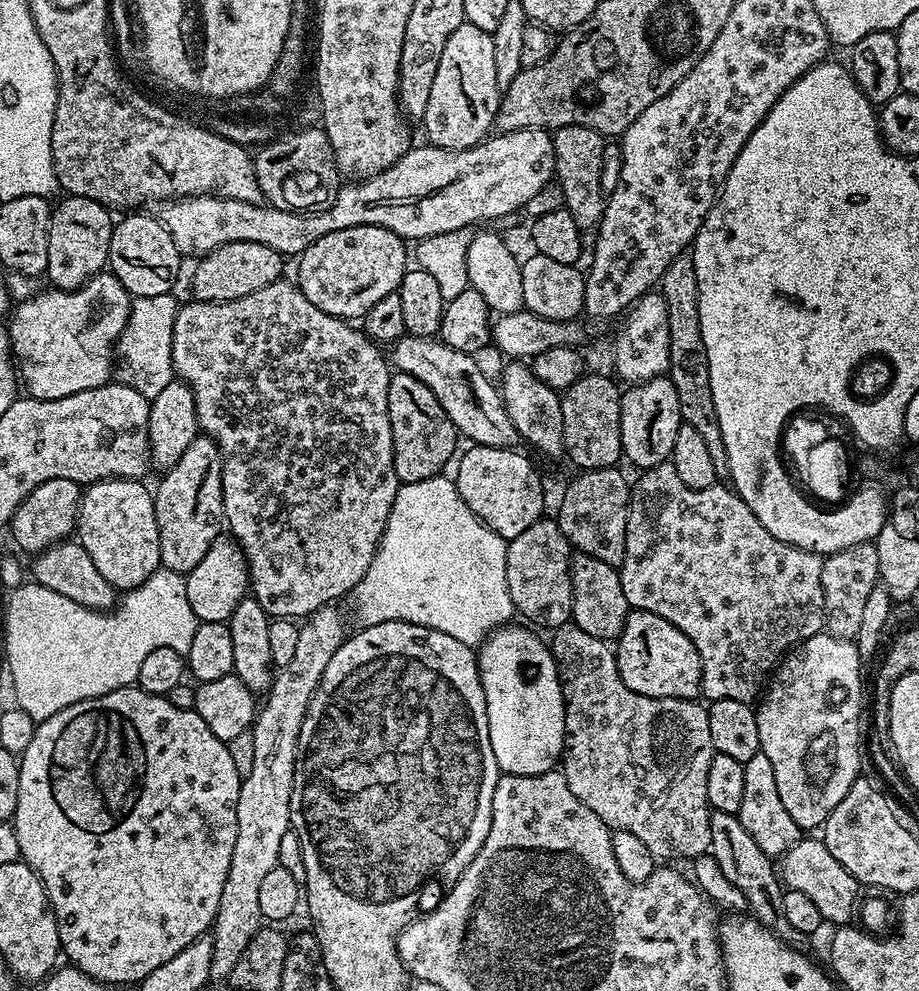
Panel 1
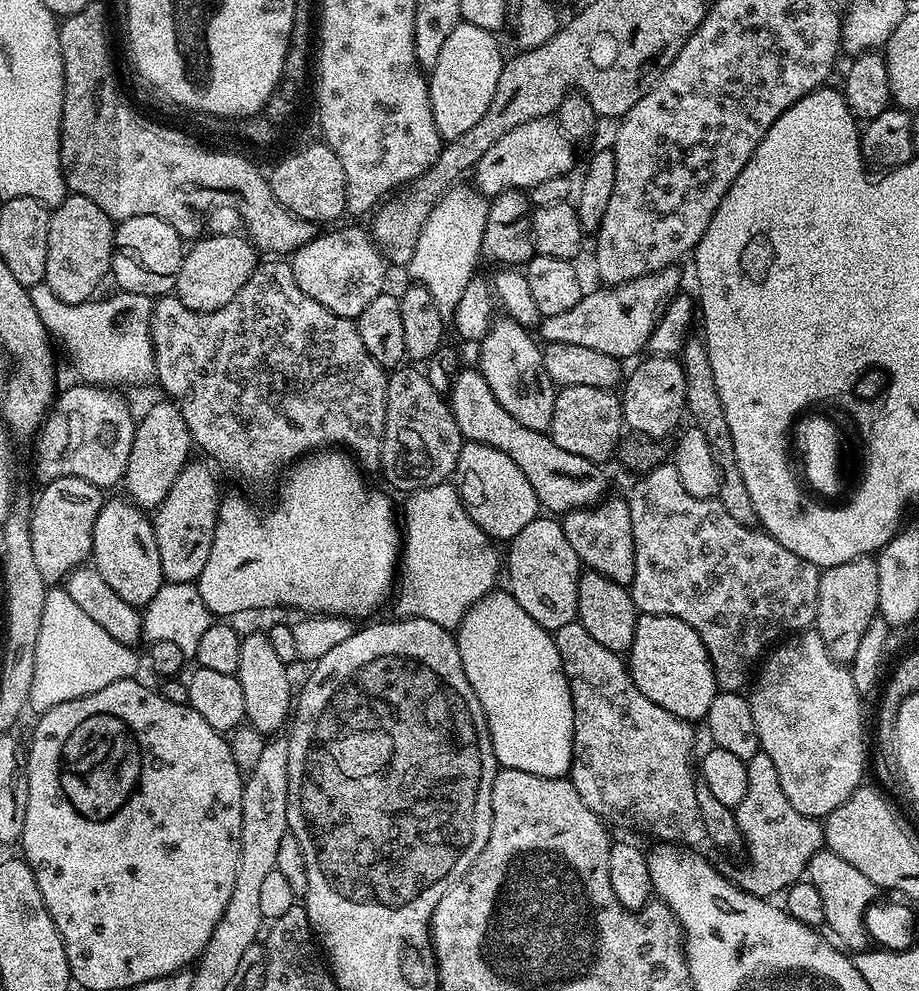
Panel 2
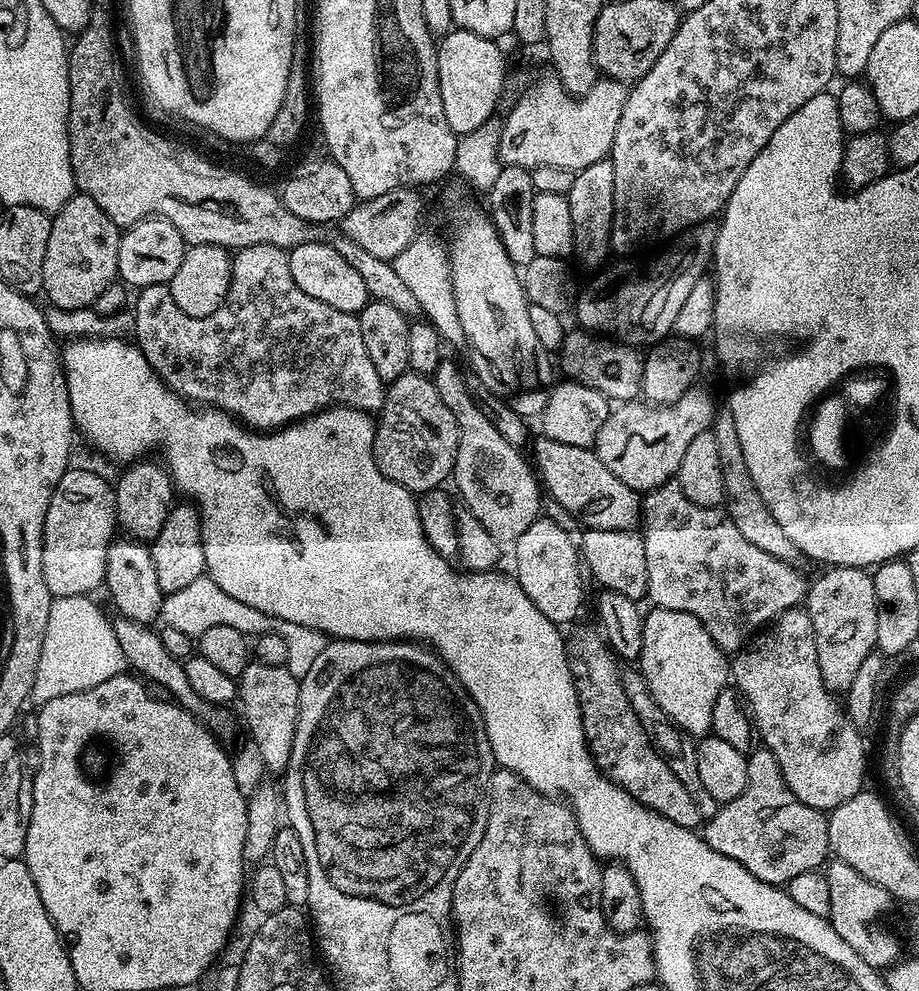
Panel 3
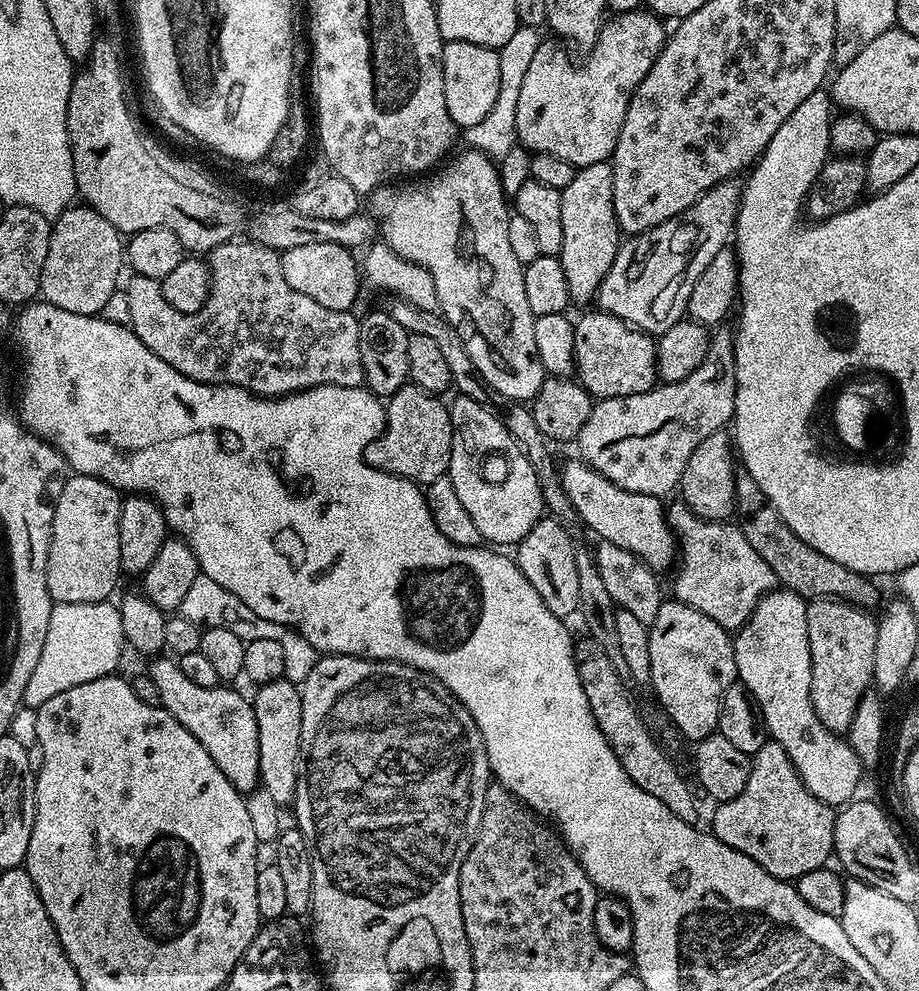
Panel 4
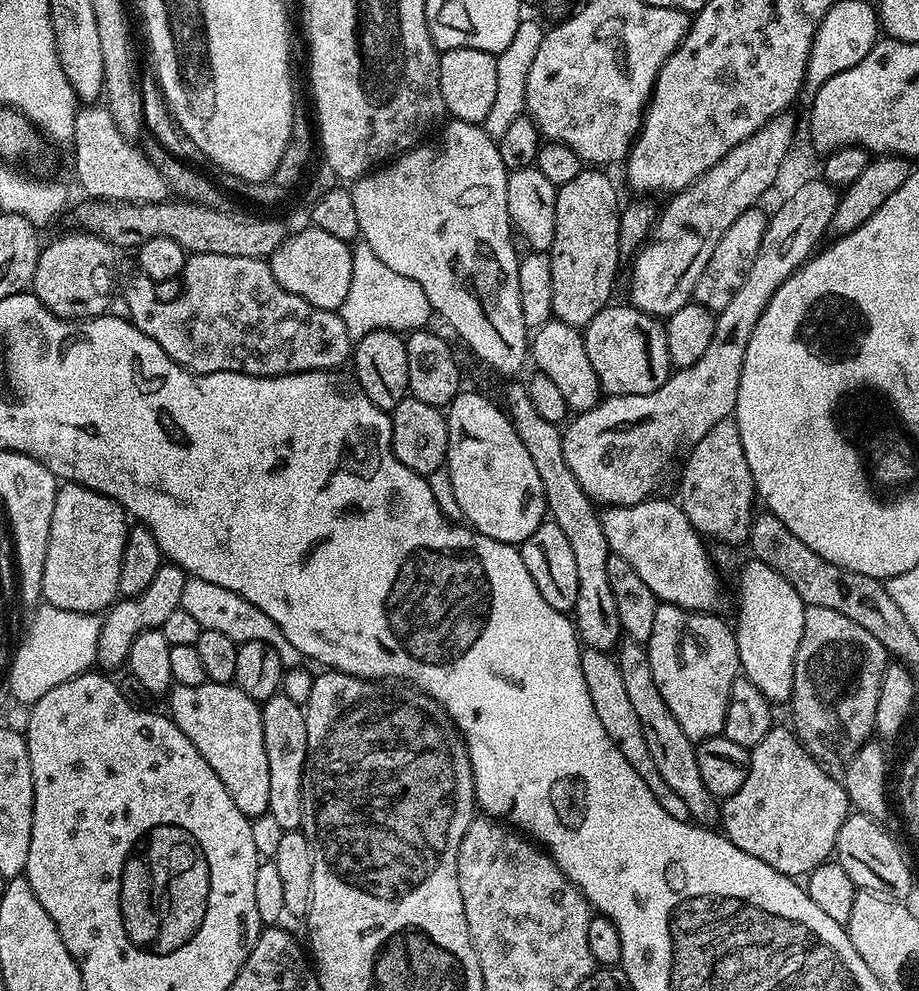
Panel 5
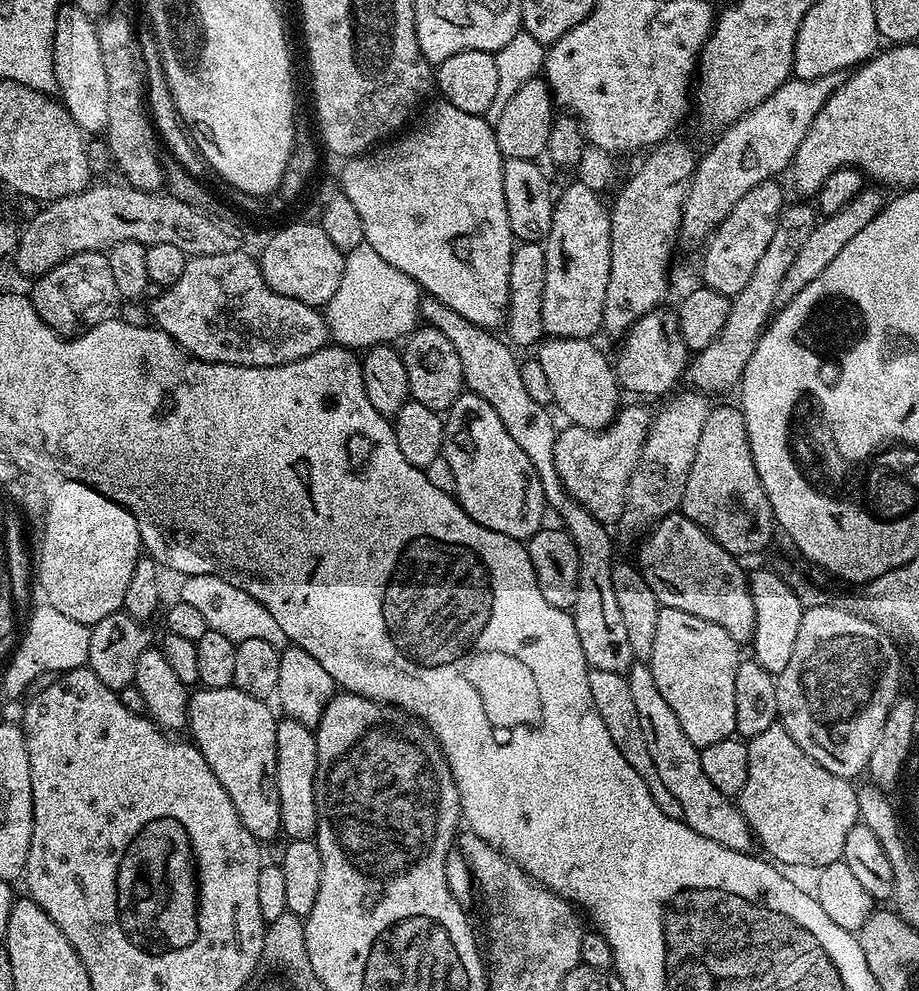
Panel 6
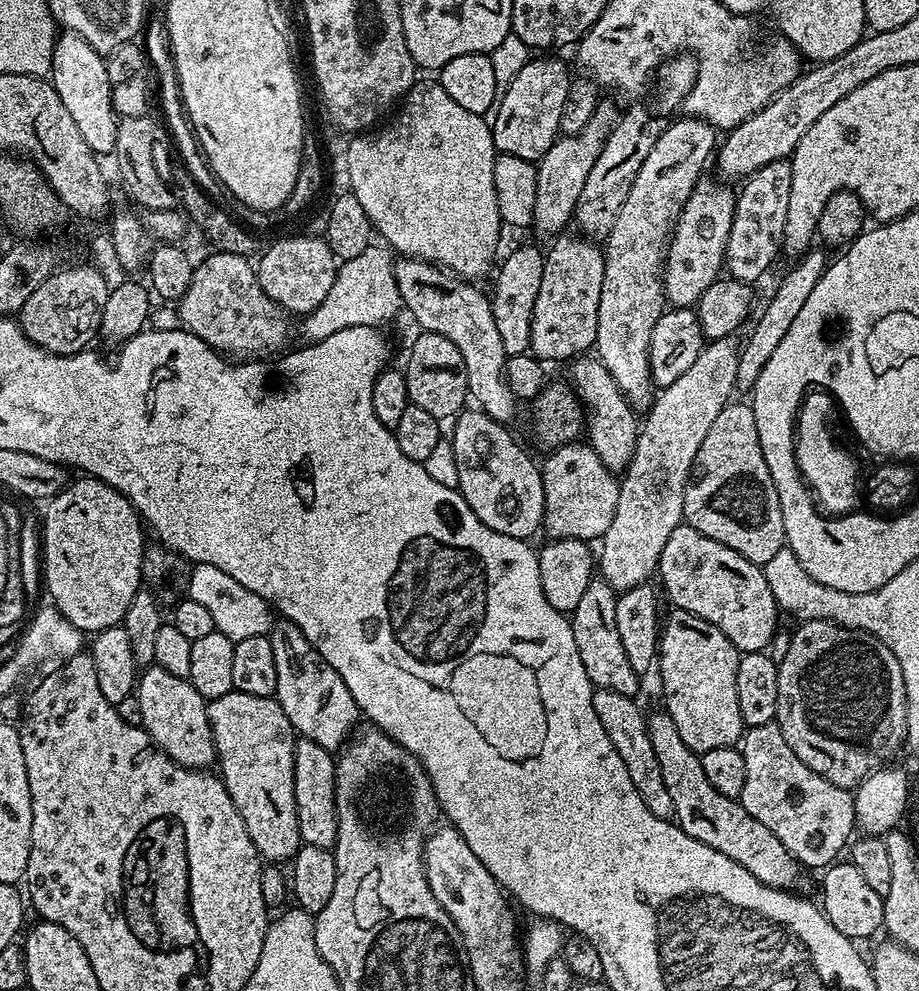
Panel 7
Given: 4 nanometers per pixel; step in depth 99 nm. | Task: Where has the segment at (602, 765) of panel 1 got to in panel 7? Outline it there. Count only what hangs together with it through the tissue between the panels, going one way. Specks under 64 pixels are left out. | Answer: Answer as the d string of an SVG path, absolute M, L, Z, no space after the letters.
M605 688L595 689L592 701L594 702L594 714L598 714L598 722L602 722L602 730L606 730L606 738L614 742L614 750L618 750L622 762L626 762L630 782L634 782L634 790L638 790L642 802L646 802L646 810L650 810L654 818L672 820L674 798L670 798L670 790L666 782L662 782L662 770L658 770L658 758L654 754L654 746L650 746L645 709L640 709L633 697Z

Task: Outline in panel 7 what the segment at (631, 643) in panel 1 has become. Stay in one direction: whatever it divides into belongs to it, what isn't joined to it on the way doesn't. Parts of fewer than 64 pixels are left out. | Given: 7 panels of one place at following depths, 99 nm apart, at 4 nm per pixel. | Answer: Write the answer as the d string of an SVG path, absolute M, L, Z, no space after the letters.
M681 608L669 613L663 617L658 645L663 707L674 718L674 726L691 752L703 754L739 745L746 731L742 710L738 710L736 681L742 653L718 626L710 626L710 622Z

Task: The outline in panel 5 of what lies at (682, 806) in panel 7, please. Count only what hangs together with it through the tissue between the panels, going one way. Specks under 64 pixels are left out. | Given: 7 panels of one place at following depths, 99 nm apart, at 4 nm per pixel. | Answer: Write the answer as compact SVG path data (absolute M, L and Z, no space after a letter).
M635 642L621 643L616 661L618 670L622 670L626 694L642 722L642 734L646 737L646 746L650 746L650 758L654 758L658 774L662 774L666 786L670 786L670 790L674 790L674 794L678 794L678 798L686 802L689 817L693 821L704 826L711 825L718 816L717 797L712 796L710 790L706 790L698 774L696 744L690 738L686 738L686 734L682 734L682 726L678 726L674 714L670 714L670 706L666 706L662 694L658 694L658 686L654 686L654 673L650 671L647 647Z

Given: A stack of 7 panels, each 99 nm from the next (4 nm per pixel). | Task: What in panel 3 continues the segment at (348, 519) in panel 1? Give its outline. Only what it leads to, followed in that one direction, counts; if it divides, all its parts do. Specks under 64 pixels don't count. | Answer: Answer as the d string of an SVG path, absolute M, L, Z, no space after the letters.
M259 244L258 246L246 246L239 249L232 256L232 277L228 293L224 296L223 304L214 310L206 318L190 318L178 310L174 298L170 294L167 284L158 286L146 286L139 289L134 296L134 343L141 354L150 362L150 366L160 375L160 379L183 396L189 402L195 402L200 406L211 406L220 408L229 416L240 421L241 424L253 430L275 430L291 424L294 420L303 420L305 416L313 416L321 408L343 406L346 408L357 408L369 414L379 413L380 407L384 405L384 393L386 383L374 370L374 362L370 362L370 354L366 354L366 346L362 343L362 330L360 329L359 315L342 310L334 310L334 306L326 306L326 302L318 302L318 298L310 298L303 290L298 290L298 282L290 278L290 264L288 252L273 244Z

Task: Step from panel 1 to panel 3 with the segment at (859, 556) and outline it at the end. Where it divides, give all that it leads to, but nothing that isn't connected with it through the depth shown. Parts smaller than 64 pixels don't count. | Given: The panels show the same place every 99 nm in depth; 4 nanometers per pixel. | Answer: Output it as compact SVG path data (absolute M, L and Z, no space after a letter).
M829 567L815 581L808 585L806 607L814 622L814 642L818 646L818 670L822 670L822 682L834 694L847 693L850 682L858 675L863 660L872 652L877 651L878 638L878 602L874 594L872 572L862 568Z

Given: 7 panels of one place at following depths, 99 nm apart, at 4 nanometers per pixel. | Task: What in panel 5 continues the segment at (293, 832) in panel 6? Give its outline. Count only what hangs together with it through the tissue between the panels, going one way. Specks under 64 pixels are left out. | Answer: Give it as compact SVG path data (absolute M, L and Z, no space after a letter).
M277 694L263 701L262 734L266 742L266 766L270 766L270 806L267 815L280 832L295 832L303 825L302 774L308 747L306 746L306 718L301 705L289 696Z

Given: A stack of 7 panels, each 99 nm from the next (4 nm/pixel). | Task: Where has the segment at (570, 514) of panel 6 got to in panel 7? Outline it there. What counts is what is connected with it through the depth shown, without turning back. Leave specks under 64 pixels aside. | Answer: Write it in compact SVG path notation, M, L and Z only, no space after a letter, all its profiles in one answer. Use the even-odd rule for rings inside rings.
M400 258L393 263L392 270L398 284L400 303L416 319L417 329L442 334L442 338L454 342L462 362L466 362L468 395L479 411L485 412L503 425L516 416L518 401L510 386L504 381L502 337L494 322L491 299L469 282L451 272L428 264L425 260ZM594 578L590 586L586 586L586 594L582 594L578 606L570 614L574 643L578 646L578 658L582 658L582 666L593 689L605 688L635 697L636 691L642 688L642 680L627 661L626 650L622 647L622 640L618 638L618 626L614 619L616 597L617 593L613 592L603 578Z

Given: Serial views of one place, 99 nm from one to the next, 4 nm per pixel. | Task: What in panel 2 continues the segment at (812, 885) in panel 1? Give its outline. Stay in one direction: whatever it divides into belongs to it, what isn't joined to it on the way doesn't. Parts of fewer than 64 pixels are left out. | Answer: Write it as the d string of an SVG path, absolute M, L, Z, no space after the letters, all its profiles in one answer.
M821 850L810 858L807 879L814 886L818 886L818 894L822 894L822 907L826 910L824 924L838 939L839 943L848 950L864 950L869 947L870 939L867 928L864 925L864 915L867 908L877 899L878 889L866 874L861 874L850 862L838 858L838 854L827 850Z

